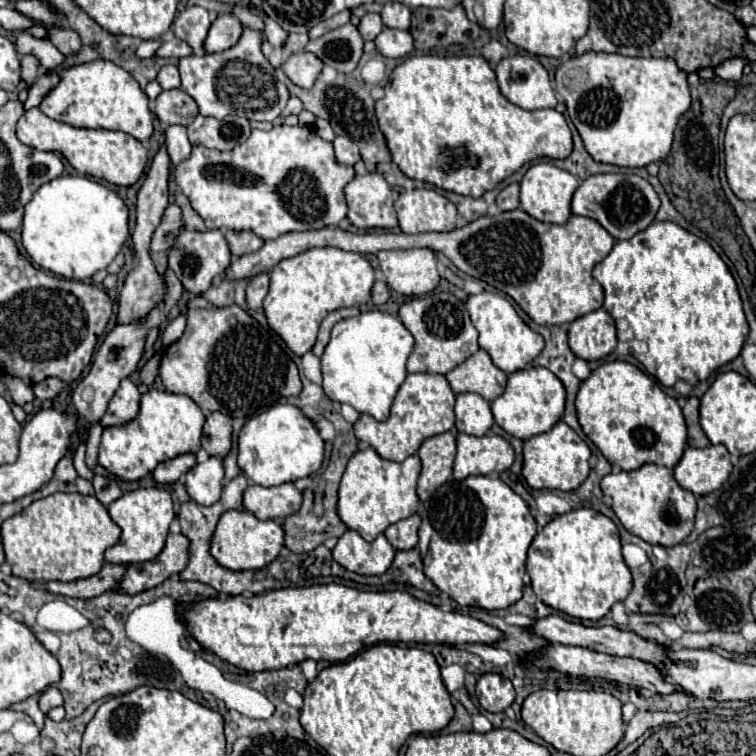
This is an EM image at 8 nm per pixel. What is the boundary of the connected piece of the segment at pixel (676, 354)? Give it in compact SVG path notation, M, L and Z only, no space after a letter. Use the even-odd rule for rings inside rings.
M652 222L630 240L616 242L606 260L594 266L592 276L604 288L604 308L614 318L618 340L626 342L636 338L646 342L648 350L634 356L664 386L674 386L678 380L688 380L690 384L706 380L716 368L734 360L746 342L748 322L728 266L706 240L674 222Z

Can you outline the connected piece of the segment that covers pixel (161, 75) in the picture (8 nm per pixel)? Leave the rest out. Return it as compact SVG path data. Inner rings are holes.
M172 64L164 66L164 68L158 72L158 78L156 78L156 80L160 82L160 86L162 86L164 90L180 88L180 74L178 74L178 68L172 66Z

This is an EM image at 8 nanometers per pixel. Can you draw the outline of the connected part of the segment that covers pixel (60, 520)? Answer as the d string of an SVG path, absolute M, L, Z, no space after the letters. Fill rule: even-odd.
M56 492L46 498L34 500L28 508L24 508L20 514L14 514L2 524L6 562L12 566L12 574L34 584L48 580L72 582L98 574L98 570L104 564L106 548L114 546L118 538L120 538L120 528L112 522L106 506L102 506L94 496L66 494L66 492Z

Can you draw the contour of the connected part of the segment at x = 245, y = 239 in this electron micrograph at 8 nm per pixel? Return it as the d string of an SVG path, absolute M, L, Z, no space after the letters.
M226 230L226 240L228 240L228 246L234 256L252 254L264 244L264 240L260 236L256 236L254 232L248 232L248 230L240 230L240 232Z

